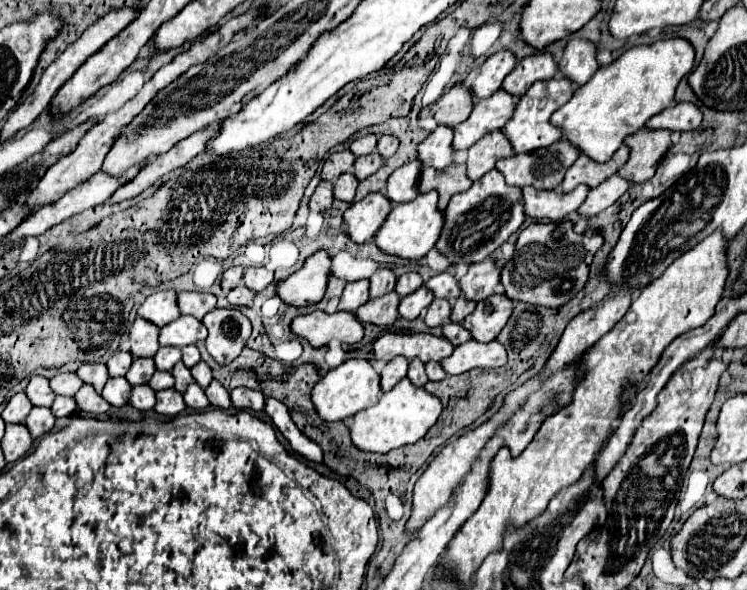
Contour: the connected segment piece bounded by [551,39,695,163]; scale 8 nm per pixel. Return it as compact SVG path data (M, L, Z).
M685 39L633 47L611 65L599 67L591 81L579 87L573 97L551 115L551 125L559 127L563 131L561 139L575 145L579 153L597 163L609 161L627 135L637 133L653 115L671 107L679 81L691 73L693 65L695 51Z

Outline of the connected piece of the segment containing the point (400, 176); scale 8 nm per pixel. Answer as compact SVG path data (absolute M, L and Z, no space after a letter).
M417 159L393 171L393 175L387 181L387 189L385 189L385 195L389 197L389 201L391 203L413 201L419 195L417 193L419 173L421 173L421 163Z

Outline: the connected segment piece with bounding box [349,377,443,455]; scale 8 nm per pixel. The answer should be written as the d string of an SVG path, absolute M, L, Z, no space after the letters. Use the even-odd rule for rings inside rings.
M405 377L389 393L383 393L377 405L359 411L353 417L353 423L349 427L351 441L353 441L353 445L359 451L385 455L391 449L397 449L397 447L403 447L403 445L413 445L421 437L425 437L425 433L429 431L429 427L435 425L435 421L441 415L441 411L443 411L443 405L441 405L441 401L437 397L433 397L431 393L427 393L421 387L415 387Z

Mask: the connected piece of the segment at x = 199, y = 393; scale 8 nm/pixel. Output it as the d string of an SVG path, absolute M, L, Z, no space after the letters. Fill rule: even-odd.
M191 383L189 387L187 387L187 391L183 393L183 399L185 399L185 405L189 407L189 409L205 409L205 407L209 407L209 401L207 401L207 397L205 397L205 393L203 393L203 389L197 385L197 383Z

